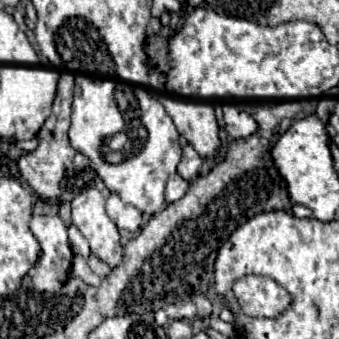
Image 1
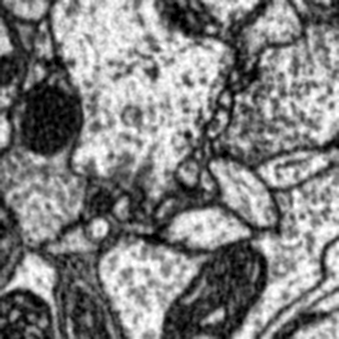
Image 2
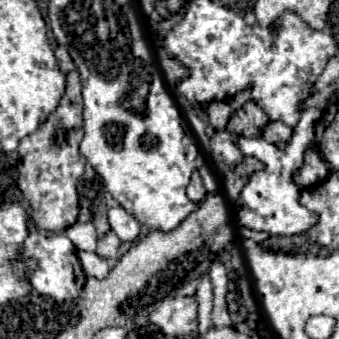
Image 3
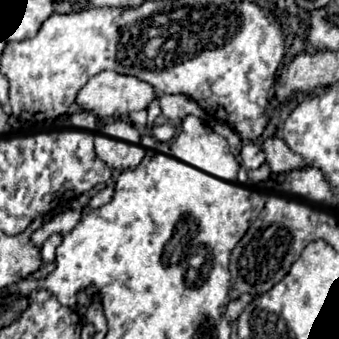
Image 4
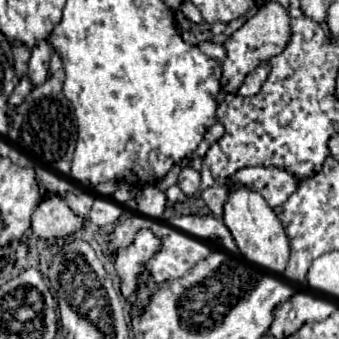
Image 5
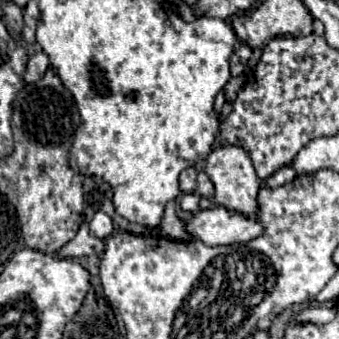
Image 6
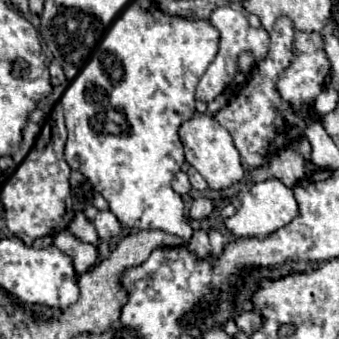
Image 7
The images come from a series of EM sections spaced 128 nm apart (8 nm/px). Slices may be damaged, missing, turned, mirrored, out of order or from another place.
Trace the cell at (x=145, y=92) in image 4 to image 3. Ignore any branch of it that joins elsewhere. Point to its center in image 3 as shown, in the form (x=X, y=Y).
(x=271, y=203)

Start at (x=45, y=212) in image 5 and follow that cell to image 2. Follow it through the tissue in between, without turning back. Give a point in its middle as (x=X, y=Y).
(x=74, y=241)

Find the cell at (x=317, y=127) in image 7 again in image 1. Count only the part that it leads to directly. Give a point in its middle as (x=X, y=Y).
(x=233, y=69)

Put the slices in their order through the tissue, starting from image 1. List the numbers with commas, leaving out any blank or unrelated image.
1, 3, 7, 4, 6, 2, 5

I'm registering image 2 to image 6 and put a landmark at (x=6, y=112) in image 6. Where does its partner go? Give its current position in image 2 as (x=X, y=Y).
(x=6, y=121)

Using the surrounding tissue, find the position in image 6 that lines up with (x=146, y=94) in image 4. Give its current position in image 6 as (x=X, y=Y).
(x=224, y=232)

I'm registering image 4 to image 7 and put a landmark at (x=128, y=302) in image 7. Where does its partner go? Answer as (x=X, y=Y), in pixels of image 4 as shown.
(x=259, y=72)

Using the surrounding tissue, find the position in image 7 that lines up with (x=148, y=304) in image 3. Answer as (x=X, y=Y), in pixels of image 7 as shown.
(x=135, y=302)

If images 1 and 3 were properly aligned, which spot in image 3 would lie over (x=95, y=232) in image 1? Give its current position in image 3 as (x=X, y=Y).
(x=101, y=241)

